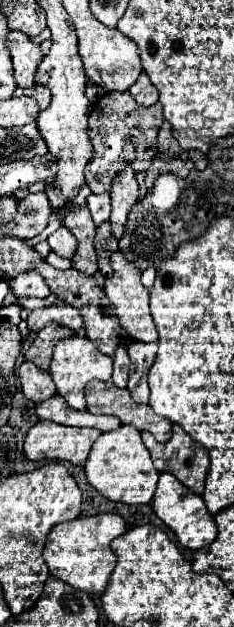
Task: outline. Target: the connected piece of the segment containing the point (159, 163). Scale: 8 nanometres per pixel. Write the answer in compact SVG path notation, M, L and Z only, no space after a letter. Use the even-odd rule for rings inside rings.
M160 157L146 171L146 187L150 189L154 179L160 173L172 173L172 175L178 175L178 177L188 177L190 169L192 169L192 161L182 161L178 157Z

